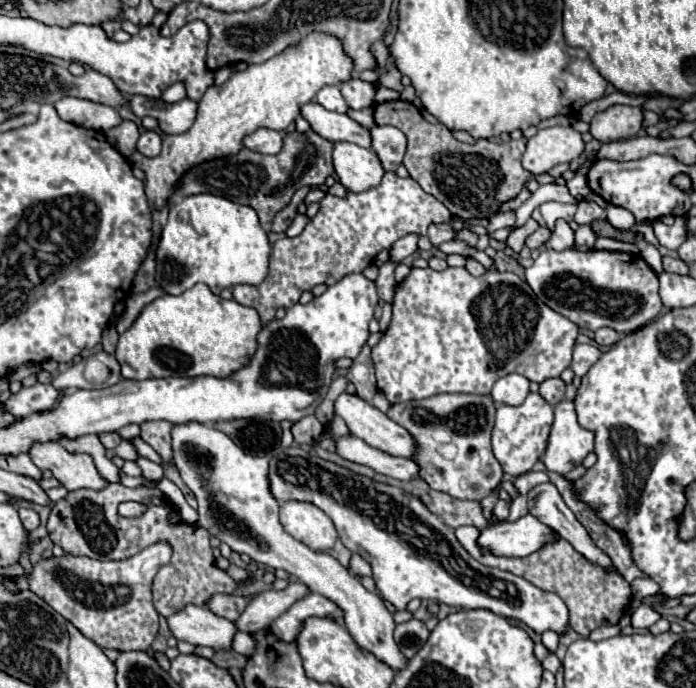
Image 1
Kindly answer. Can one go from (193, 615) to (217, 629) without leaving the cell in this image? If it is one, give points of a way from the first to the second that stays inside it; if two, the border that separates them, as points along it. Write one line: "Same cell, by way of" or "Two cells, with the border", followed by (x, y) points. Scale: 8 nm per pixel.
Same cell, by way of (217, 627)

